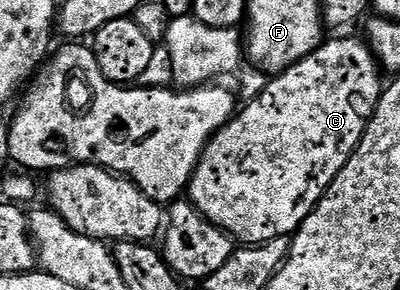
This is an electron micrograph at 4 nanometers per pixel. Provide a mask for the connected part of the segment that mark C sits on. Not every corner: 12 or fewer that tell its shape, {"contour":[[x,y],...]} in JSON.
{"contour":[[325,39],[204,147],[186,196],[291,237],[372,120],[381,65]]}

